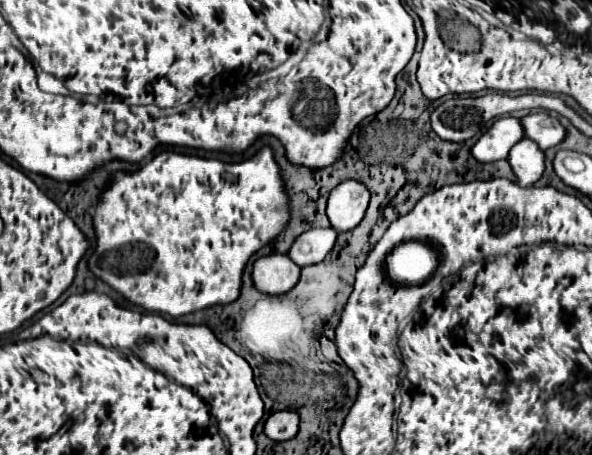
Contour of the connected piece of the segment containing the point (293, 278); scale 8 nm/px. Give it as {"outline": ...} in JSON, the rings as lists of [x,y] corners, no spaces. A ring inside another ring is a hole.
{"outline":[[[271,254],[259,258],[253,266],[253,282],[255,288],[269,296],[287,294],[291,288],[297,286],[301,276],[301,268],[283,254]]]}

